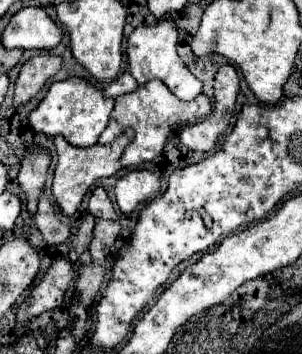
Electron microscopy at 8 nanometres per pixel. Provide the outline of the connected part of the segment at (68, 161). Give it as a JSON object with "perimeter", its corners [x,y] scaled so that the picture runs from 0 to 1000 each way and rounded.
{"perimeter":[[[417,364],[411,376],[397,376],[364,410],[305,410],[305,415],[285,415],[285,421],[265,421],[265,415],[238,415],[205,381],[179,387],[179,410],[185,410],[185,432],[192,432],[192,460],[185,460],[185,489],[179,489],[179,523],[172,523],[172,545],[179,545],[179,562],[185,573],[199,579],[205,602],[212,607],[245,607],[291,540],[291,528],[331,506],[331,500],[358,500],[358,494],[377,494],[391,489],[404,472],[397,472],[397,444],[404,444],[404,427],[411,415],[437,398],[444,376],[437,364]]]}

